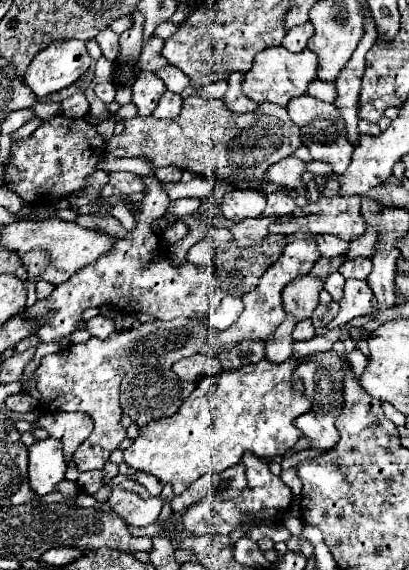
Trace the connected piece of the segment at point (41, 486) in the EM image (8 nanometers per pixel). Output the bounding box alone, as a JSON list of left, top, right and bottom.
[29,437,67,495]

